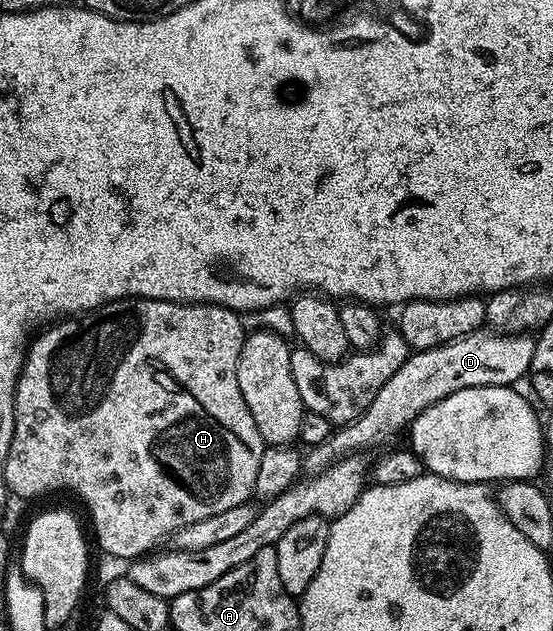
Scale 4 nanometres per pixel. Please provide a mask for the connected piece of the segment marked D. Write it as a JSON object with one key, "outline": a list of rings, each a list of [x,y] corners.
{"outline":[[[483,327],[440,347],[411,352],[400,371],[396,371],[396,375],[392,375],[392,379],[380,387],[376,399],[357,419],[331,432],[327,441],[313,446],[305,454],[305,472],[310,472],[310,475],[325,473],[343,458],[362,451],[358,449],[370,449],[396,436],[416,419],[416,415],[420,415],[420,411],[456,391],[489,385],[513,386],[518,383],[514,381],[521,377],[523,380],[530,372],[532,355],[535,354],[534,342],[535,338],[526,331],[495,331]]]}

